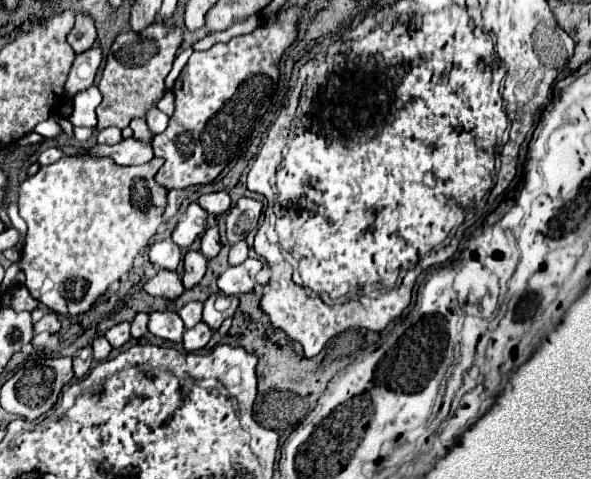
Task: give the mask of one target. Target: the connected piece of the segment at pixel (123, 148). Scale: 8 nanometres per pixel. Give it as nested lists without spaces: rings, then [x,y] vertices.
[[[135,137],[123,139],[117,145],[93,145],[87,149],[91,157],[111,157],[117,165],[141,165],[153,157],[149,143],[141,143]]]

